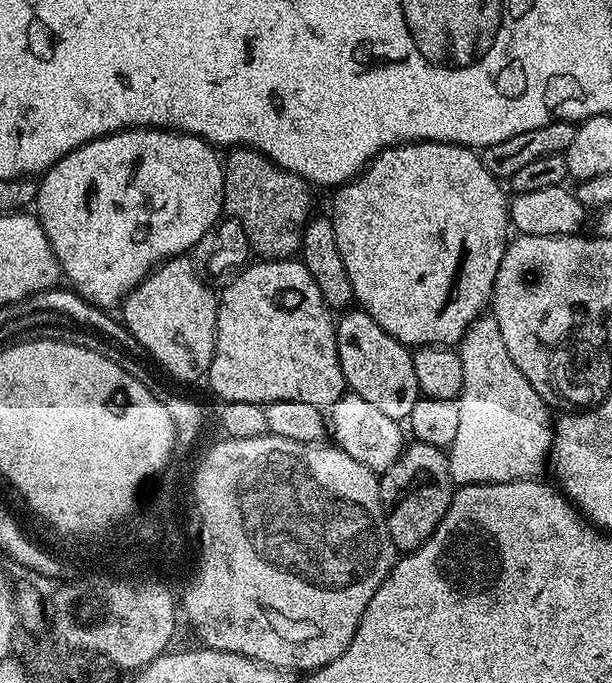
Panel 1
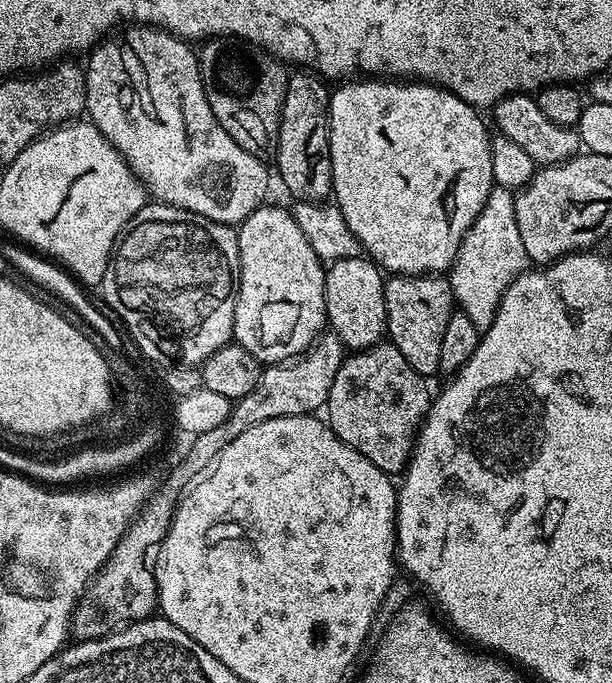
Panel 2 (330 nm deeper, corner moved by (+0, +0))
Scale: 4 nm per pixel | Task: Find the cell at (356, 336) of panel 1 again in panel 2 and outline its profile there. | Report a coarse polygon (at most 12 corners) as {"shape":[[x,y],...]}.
{"shape":[[367,255],[333,260],[324,315],[348,350],[388,331],[385,273]]}

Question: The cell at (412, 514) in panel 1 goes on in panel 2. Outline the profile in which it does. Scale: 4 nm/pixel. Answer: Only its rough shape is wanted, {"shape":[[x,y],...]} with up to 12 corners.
{"shape":[[381,342],[345,355],[326,423],[403,473],[429,381]]}

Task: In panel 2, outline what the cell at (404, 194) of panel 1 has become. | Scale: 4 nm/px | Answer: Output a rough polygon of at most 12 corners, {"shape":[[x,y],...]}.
{"shape":[[450,90],[328,97],[334,203],[385,273],[444,274],[494,181]]}

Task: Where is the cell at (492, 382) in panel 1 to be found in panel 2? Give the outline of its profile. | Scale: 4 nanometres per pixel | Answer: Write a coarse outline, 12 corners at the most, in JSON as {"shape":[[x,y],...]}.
{"shape":[[493,187],[447,273],[481,330],[530,268],[513,189]]}

